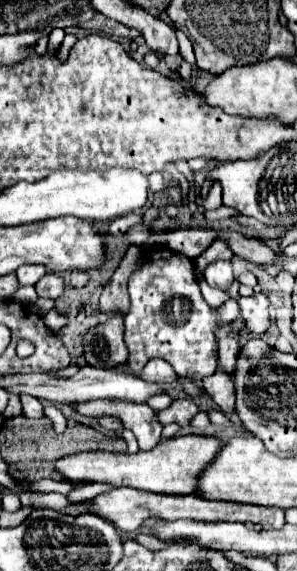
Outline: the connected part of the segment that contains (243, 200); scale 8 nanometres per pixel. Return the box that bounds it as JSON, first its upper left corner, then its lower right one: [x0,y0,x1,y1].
[200,149,278,223]

